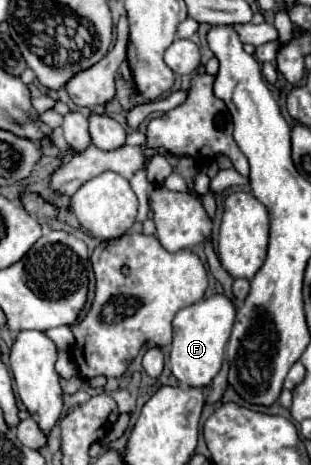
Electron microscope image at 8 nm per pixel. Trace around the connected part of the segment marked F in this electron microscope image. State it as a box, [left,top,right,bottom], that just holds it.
[169,293,235,387]

